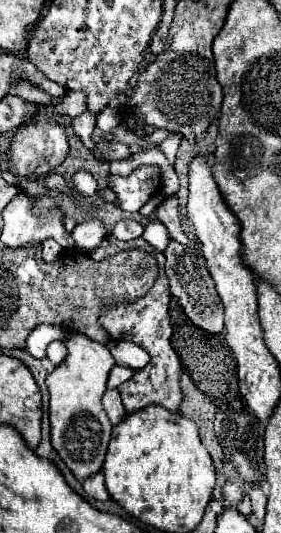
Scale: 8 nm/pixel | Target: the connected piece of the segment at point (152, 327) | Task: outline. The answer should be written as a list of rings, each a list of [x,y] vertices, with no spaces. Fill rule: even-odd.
[[[105,236],[103,242],[93,248],[89,252],[89,256],[95,261],[101,261],[107,257],[113,256],[113,254],[119,254],[121,251],[129,250],[129,248],[141,248],[149,254],[153,254],[157,258],[157,266],[159,266],[159,276],[153,284],[153,288],[149,290],[149,294],[145,294],[143,298],[135,300],[135,302],[117,302],[113,306],[107,306],[101,316],[99,316],[99,322],[101,326],[109,332],[109,336],[113,340],[129,340],[129,342],[135,342],[139,346],[143,346],[149,354],[151,354],[151,360],[145,368],[137,370],[133,374],[131,380],[123,382],[119,386],[119,392],[121,392],[121,400],[123,400],[123,406],[127,412],[137,412],[149,404],[159,404],[171,412],[179,412],[179,404],[183,400],[183,394],[181,394],[181,388],[179,388],[179,376],[181,376],[181,362],[179,362],[179,356],[177,352],[171,348],[171,322],[169,322],[169,300],[171,300],[171,294],[169,294],[169,284],[167,284],[167,278],[165,278],[165,256],[163,252],[155,250],[153,246],[149,246],[143,238],[135,238],[131,242],[121,242],[117,240],[115,236]]]

